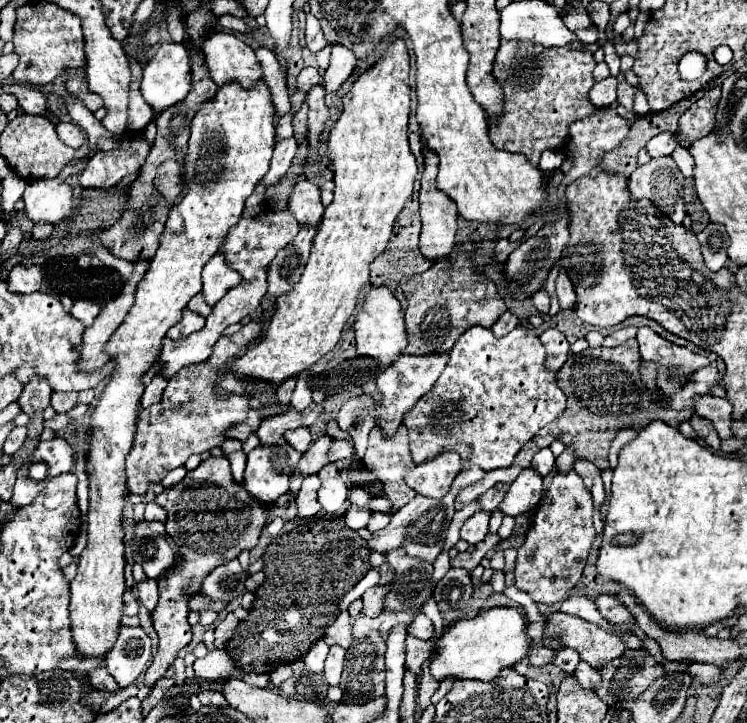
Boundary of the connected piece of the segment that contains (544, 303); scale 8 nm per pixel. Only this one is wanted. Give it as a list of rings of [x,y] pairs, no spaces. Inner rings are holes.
[[[539,290],[539,292],[535,292],[535,294],[531,296],[531,300],[533,300],[533,306],[535,306],[541,314],[547,314],[547,312],[549,312],[549,294],[547,294],[547,292]]]

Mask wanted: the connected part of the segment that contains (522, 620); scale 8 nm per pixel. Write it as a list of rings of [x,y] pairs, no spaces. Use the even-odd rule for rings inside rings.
[[[495,606],[489,610],[479,612],[473,618],[457,618],[455,622],[451,622],[443,634],[439,634],[435,638],[435,646],[433,646],[433,654],[429,658],[429,670],[433,674],[433,678],[437,682],[451,678],[451,680],[485,680],[491,682],[495,680],[503,670],[511,668],[513,664],[527,660],[533,652],[533,638],[529,634],[529,620],[525,614],[521,614],[519,608],[513,606]]]

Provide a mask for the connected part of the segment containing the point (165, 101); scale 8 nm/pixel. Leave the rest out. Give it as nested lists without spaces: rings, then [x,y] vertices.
[[[163,42],[157,50],[157,54],[149,60],[149,64],[143,70],[143,82],[141,82],[141,92],[145,102],[161,112],[177,102],[181,102],[191,90],[191,56],[189,50],[183,44],[177,42]]]

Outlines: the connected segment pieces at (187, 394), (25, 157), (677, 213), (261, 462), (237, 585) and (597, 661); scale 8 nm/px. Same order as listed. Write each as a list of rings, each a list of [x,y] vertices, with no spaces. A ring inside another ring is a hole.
[[[259,322],[245,324],[233,336],[219,336],[211,356],[205,362],[191,364],[179,370],[175,378],[169,378],[161,402],[139,410],[137,434],[131,452],[127,454],[129,492],[145,494],[149,482],[161,482],[169,470],[183,466],[191,454],[201,454],[205,450],[221,446],[227,440],[225,432],[247,418],[247,412],[251,410],[251,396],[225,392],[219,388],[219,380],[225,374],[225,368],[231,368],[233,360],[239,358],[239,354],[243,354],[245,348],[259,336]]]
[[[19,114],[5,126],[5,130],[1,132],[1,152],[7,158],[11,170],[15,170],[27,182],[55,178],[75,156],[75,148],[59,140],[55,124],[49,118],[29,114]]]
[[[669,156],[653,158],[649,164],[639,166],[629,176],[629,194],[635,200],[649,198],[677,226],[687,214],[683,204],[683,174]]]
[[[287,442],[253,448],[247,454],[243,488],[263,504],[275,502],[281,494],[287,494],[289,478],[293,476],[299,458],[301,452]]]
[[[231,560],[207,574],[207,578],[201,582],[201,594],[209,600],[231,602],[233,598],[243,594],[245,580],[247,574],[243,572],[241,564],[237,560]]]
[[[555,612],[549,622],[551,634],[559,636],[569,648],[577,650],[581,660],[591,664],[593,668],[601,668],[627,650],[627,646],[617,636],[607,634],[599,626],[579,616]]]

